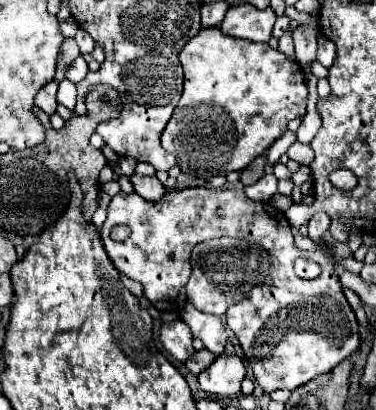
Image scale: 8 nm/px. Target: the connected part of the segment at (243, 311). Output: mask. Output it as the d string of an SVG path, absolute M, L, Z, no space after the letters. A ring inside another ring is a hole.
M197 187L197 189L185 189L185 191L169 191L157 203L149 203L137 193L131 193L131 195L119 193L111 199L107 207L107 219L101 227L101 239L115 267L129 279L139 281L143 285L143 295L159 311L181 311L185 307L187 303L185 285L192 272L190 259L193 247L201 241L215 239L215 237L239 237L251 243L263 243L263 249L269 253L269 261L271 261L269 281L263 283L261 289L253 289L249 297L245 297L243 301L227 309L227 325L237 335L245 351L245 357L253 367L255 381L265 393L273 393L277 389L293 391L299 385L305 385L307 381L315 379L317 375L329 373L333 367L337 367L341 361L345 361L359 349L359 323L343 295L339 277L333 273L331 249L323 245L319 251L309 251L307 257L321 265L321 275L313 281L299 279L293 273L293 261L297 259L297 247L295 247L291 225L285 213L271 209L267 201L251 201L243 193L243 189L221 189L221 191L217 189L215 191L215 189ZM115 225L129 225L131 237L125 241L113 241L109 235Z

